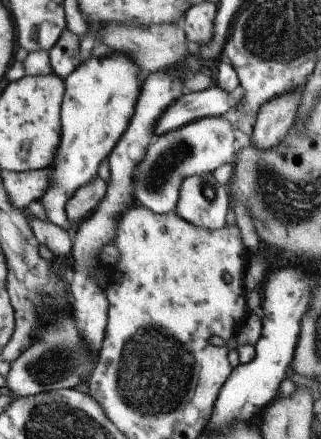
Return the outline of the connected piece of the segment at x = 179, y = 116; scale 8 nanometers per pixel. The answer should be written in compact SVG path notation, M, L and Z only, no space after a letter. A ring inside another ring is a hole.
M215 85L200 92L184 93L158 116L153 124L153 133L158 136L192 121L222 115L226 111L234 110L235 105L228 102L227 94Z

